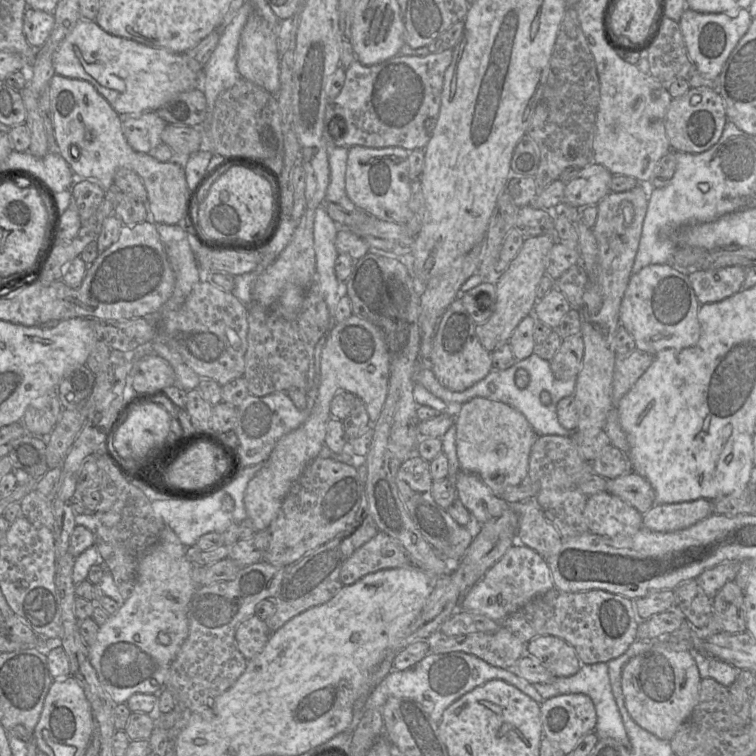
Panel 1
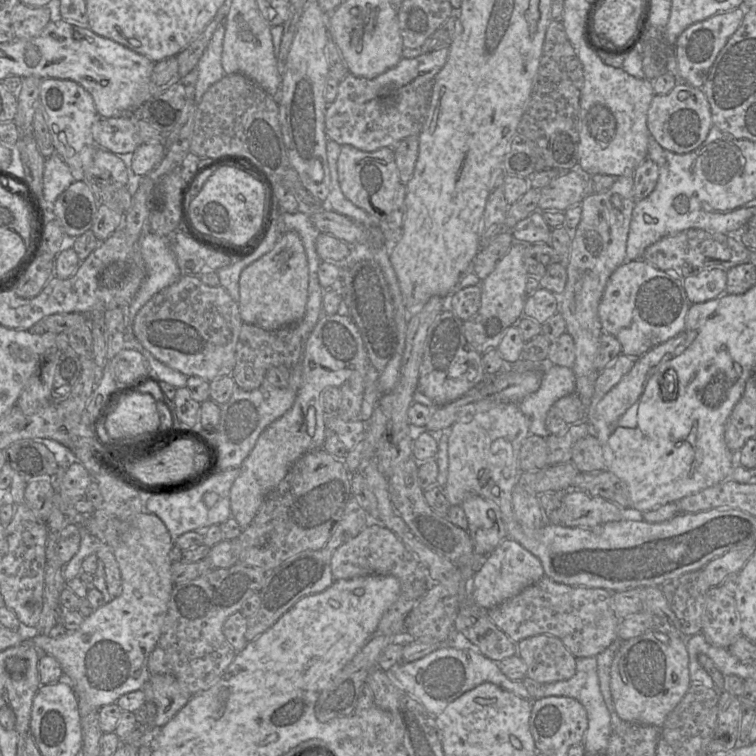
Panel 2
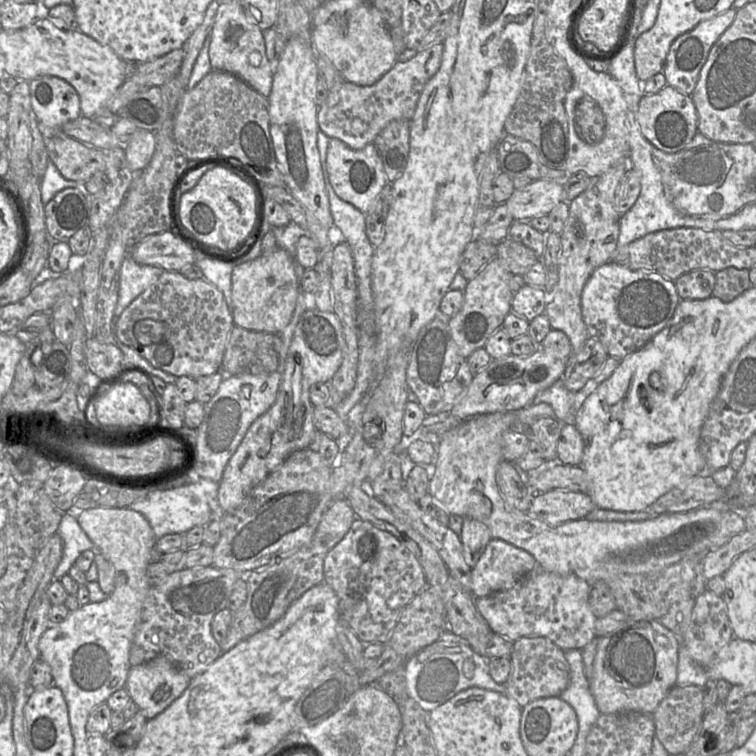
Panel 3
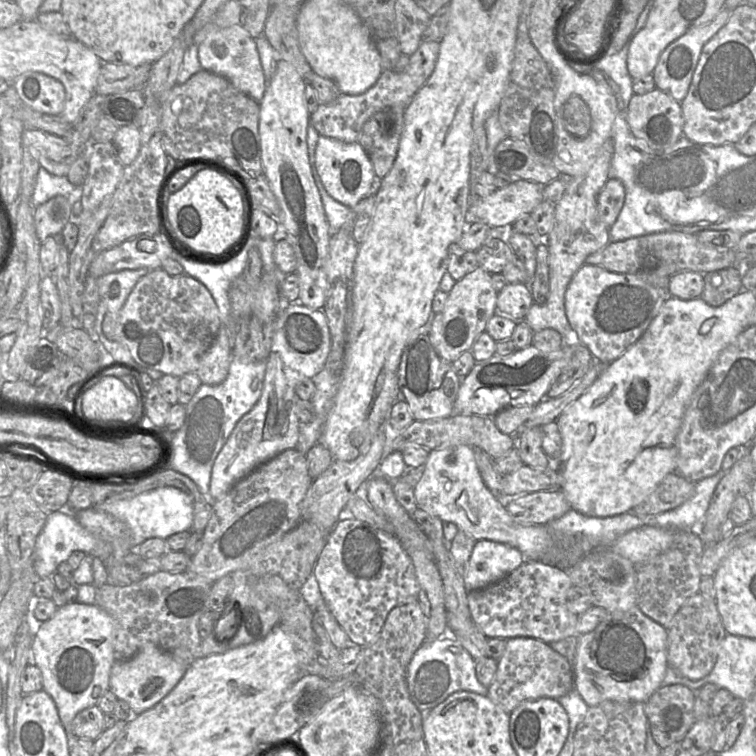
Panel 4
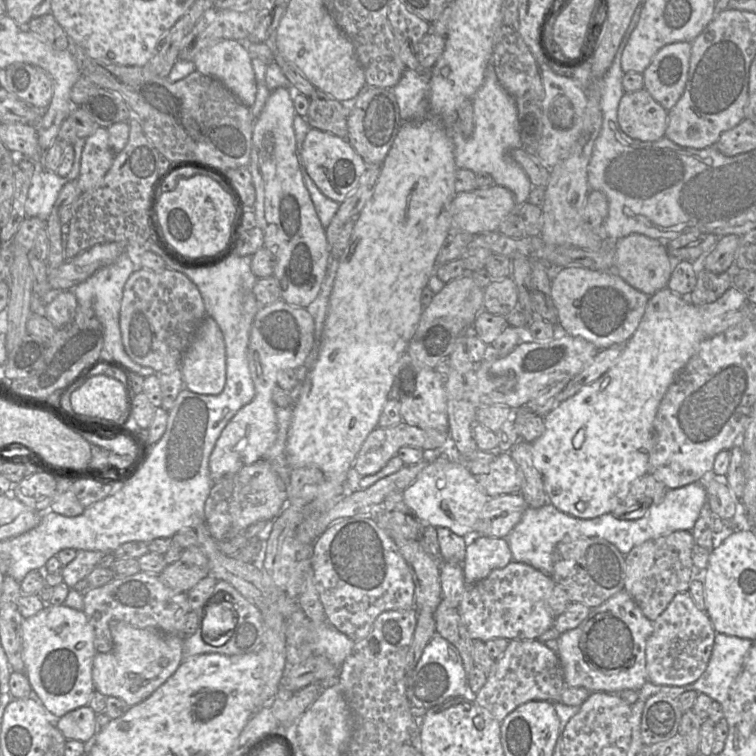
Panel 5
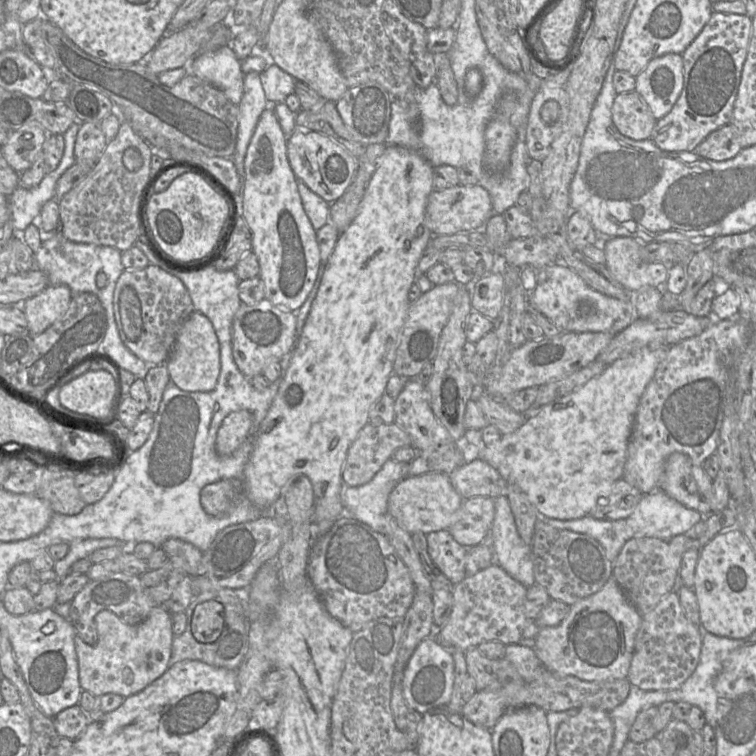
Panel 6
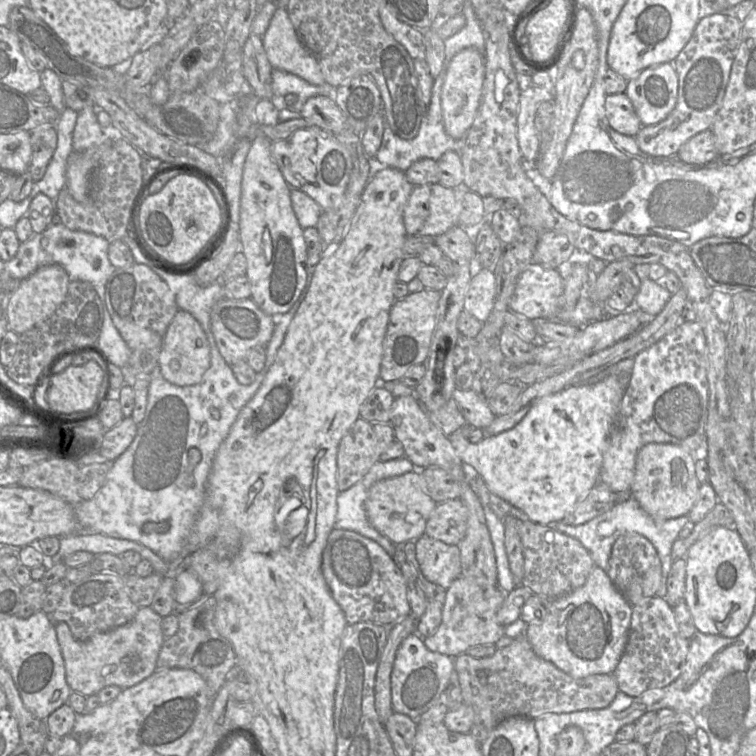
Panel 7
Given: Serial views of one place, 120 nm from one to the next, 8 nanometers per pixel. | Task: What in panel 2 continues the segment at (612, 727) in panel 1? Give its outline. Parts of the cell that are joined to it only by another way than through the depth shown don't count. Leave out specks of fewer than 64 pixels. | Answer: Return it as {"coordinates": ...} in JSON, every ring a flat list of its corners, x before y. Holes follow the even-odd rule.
{"coordinates":[[577,657,576,673,569,680,539,683,526,677,523,679,523,683,534,699,541,699,548,696,565,696,579,701,584,706,588,717,588,728,582,740,585,754,604,753,608,746,608,740,612,732,612,725,610,712,607,709,600,690,596,657]]}

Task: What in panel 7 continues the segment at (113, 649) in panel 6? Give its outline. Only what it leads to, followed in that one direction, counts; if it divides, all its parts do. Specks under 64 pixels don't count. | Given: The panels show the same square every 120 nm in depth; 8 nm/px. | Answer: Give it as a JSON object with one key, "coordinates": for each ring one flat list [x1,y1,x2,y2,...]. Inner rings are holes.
{"coordinates":[[140,607,130,622,106,632,95,633,86,641,78,641,65,622,57,622,55,624,57,640,64,660,66,681,70,689,88,697,97,695,101,689,110,685,116,685,122,689,132,687,152,675,157,670,158,654,165,640,161,630,161,621,162,617,152,608]]}

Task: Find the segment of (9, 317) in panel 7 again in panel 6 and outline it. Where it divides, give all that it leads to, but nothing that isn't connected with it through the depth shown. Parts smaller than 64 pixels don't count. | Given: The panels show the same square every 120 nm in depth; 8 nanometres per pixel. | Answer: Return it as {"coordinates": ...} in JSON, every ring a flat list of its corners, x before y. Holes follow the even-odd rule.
{"coordinates":[[49,285,36,296,27,299,22,309,28,322,28,333,36,336,57,322,68,309,71,290,65,285]]}

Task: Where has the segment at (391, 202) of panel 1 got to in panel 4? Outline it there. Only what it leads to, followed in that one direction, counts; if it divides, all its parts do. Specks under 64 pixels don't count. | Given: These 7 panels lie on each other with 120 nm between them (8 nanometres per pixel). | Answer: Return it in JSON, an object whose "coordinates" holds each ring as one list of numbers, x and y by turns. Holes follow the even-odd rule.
{"coordinates":[[320,135,315,149,315,166,329,195,352,209,369,196,373,186,380,187,380,178,376,175,366,151,358,142,345,143]]}

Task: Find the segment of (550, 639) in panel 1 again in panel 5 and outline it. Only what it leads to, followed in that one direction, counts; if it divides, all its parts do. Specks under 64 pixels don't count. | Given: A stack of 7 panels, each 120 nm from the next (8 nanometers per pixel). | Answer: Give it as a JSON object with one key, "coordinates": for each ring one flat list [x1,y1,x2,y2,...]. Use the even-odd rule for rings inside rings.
{"coordinates":[[509,640,503,655,495,660,486,684,475,701,502,722,517,707,529,701,558,703,566,687,558,654,538,640]]}

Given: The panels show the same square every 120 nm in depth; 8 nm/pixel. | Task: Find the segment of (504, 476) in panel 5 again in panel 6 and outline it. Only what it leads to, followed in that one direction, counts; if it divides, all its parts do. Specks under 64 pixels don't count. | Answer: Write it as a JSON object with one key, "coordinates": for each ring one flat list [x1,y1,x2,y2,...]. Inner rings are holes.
{"coordinates":[[475,459,449,473,455,490,463,499,478,496,495,498,506,496,508,483,498,471,482,459]]}

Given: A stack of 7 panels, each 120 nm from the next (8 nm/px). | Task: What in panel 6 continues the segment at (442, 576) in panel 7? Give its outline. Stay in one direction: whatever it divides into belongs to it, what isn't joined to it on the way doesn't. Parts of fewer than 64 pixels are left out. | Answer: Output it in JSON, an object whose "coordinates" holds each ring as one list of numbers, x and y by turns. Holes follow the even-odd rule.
{"coordinates":[[448,530,426,534,428,553,434,564,453,584,466,577,467,548,459,544]]}

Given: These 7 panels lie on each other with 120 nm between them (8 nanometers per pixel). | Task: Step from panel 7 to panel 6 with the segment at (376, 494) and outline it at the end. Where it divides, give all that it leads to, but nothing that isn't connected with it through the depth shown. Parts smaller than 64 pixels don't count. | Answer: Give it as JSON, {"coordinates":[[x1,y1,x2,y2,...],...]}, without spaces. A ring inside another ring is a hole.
{"coordinates":[[428,472,417,476,407,475,390,492,388,512,406,532,428,534,433,531,448,530,458,521,463,500,452,485,449,474]]}

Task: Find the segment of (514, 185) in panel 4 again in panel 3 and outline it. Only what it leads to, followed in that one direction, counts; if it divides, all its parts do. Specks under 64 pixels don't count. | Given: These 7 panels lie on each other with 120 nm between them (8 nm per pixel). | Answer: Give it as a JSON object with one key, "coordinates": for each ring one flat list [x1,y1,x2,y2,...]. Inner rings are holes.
{"coordinates":[[538,179,515,189,505,204,515,221,528,221,539,215,547,215,562,201,562,184,552,179]]}

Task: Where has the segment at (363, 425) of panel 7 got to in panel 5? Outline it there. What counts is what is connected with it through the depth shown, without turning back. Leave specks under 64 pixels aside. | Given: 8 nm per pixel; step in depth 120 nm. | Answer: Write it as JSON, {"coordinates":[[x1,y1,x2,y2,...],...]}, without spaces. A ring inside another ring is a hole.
{"coordinates":[[401,421,391,427,375,428,363,442,351,468,361,477,364,477,379,472,392,457,397,455,399,449,404,446,417,447,428,451,443,451,448,445,449,430,448,432,426,430]]}

